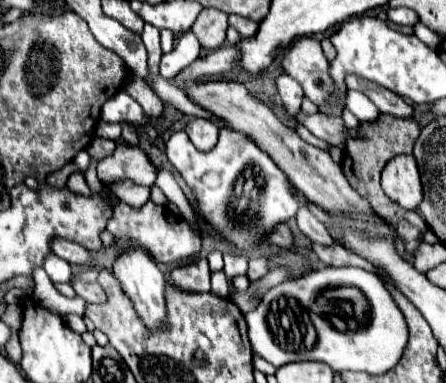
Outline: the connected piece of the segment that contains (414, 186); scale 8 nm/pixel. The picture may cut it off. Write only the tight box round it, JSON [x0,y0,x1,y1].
[381,154,423,210]

